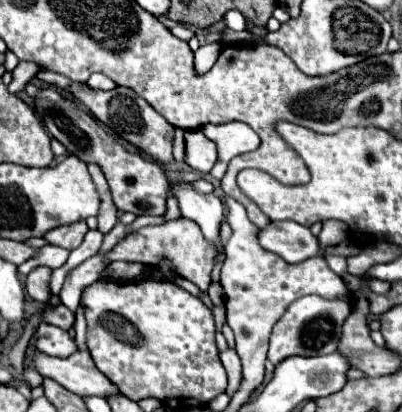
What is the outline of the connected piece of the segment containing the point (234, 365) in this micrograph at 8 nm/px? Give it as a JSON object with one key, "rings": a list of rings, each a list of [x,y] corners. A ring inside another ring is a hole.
{"rings":[[[227,348],[227,350],[221,350],[219,352],[219,360],[227,372],[227,378],[229,378],[229,386],[227,386],[227,394],[233,396],[241,384],[241,362],[239,362],[239,356],[235,350]]]}

